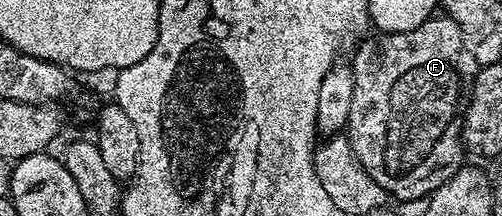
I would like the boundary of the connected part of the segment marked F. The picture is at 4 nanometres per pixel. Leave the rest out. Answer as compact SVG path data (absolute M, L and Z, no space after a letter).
M433 16L424 21L415 30L402 32L385 32L375 33L371 40L363 39L357 45L358 49L354 52L352 67L354 70L354 85L352 86L352 114L348 114L348 122L345 131L348 133L348 139L360 166L372 174L376 182L391 197L398 200L418 200L429 197L430 193L435 192L452 174L456 174L459 168L463 167L464 145L462 142L462 117L465 115L465 105L469 100L470 87L474 82L475 74L478 72L480 65L475 61L475 56L467 48L466 41L463 38L462 31L456 26L451 19L445 16Z

